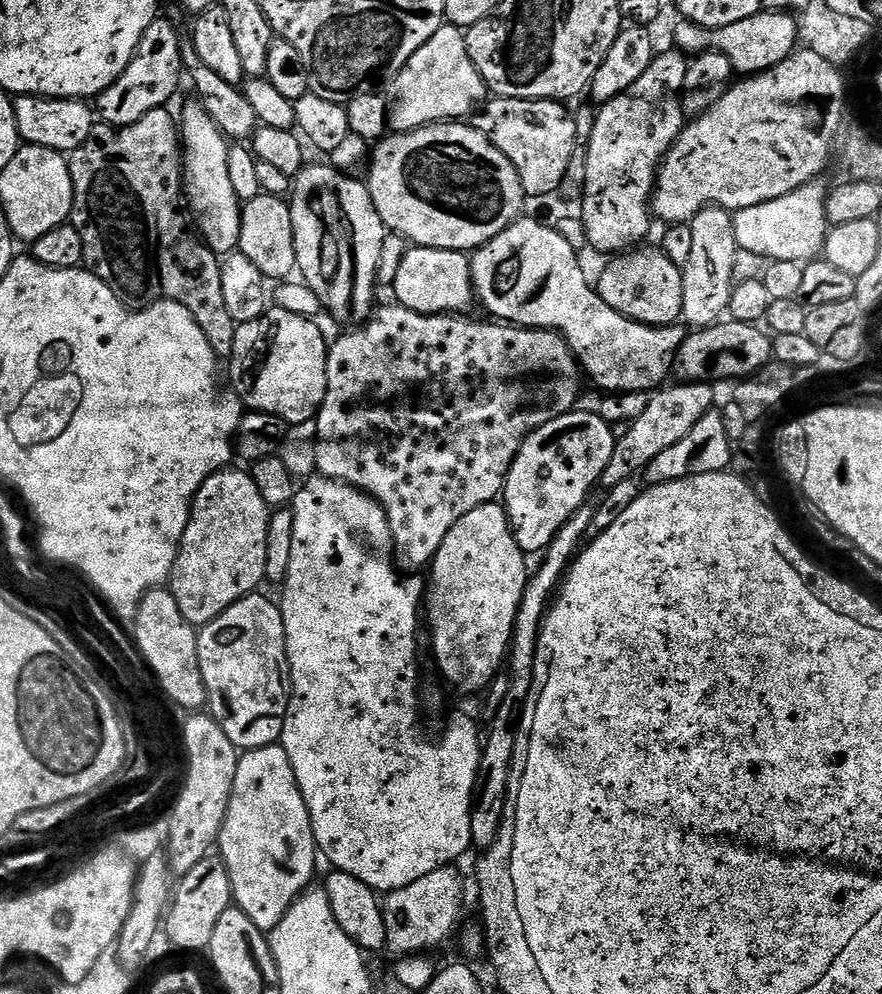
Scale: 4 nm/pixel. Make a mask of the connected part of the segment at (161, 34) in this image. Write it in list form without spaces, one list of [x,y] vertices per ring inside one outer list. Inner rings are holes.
[[[157,18],[145,30],[142,34],[142,42],[138,42],[138,50],[134,54],[130,66],[126,66],[126,70],[122,70],[122,74],[114,82],[114,86],[107,88],[101,96],[95,97],[94,108],[103,123],[110,124],[113,128],[125,128],[138,122],[138,118],[150,114],[150,110],[165,107],[169,103],[167,100],[179,90],[180,76],[182,78],[182,73],[185,71],[180,53],[181,39],[181,33],[176,33],[175,26],[164,18]]]

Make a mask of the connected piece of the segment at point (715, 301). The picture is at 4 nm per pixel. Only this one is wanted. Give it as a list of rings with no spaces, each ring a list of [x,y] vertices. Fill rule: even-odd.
[[[704,208],[690,221],[690,235],[694,237],[694,251],[686,262],[682,278],[683,323],[693,329],[708,328],[725,319],[734,287],[734,254],[736,239],[732,229],[732,212],[726,208]],[[688,323],[688,324],[687,324]]]

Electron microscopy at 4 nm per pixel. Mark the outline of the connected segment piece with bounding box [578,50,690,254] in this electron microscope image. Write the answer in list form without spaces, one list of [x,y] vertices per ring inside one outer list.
[[[679,50],[671,51],[657,54],[650,62],[650,70],[630,90],[599,105],[595,113],[586,157],[585,188],[578,204],[589,249],[625,253],[635,249],[654,225],[650,205],[656,174],[686,123],[682,93],[690,60]]]

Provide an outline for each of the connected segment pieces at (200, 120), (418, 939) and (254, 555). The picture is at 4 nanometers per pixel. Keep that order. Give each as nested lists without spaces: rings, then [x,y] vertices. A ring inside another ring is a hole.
[[[199,102],[186,105],[184,113],[179,113],[178,131],[182,141],[182,192],[186,197],[187,211],[199,235],[208,245],[208,249],[221,258],[227,257],[227,252],[235,253],[240,247],[240,210],[242,207],[242,202],[234,194],[234,186],[230,183],[230,173],[226,171],[229,141]]]
[[[449,866],[440,869],[434,870],[433,873],[426,874],[424,878],[420,878],[416,882],[411,882],[410,886],[402,886],[402,890],[394,890],[393,892],[387,893],[383,897],[382,907],[385,918],[385,926],[386,926],[386,938],[387,938],[387,951],[397,952],[397,957],[405,957],[405,956],[415,956],[417,954],[432,954],[432,951],[435,948],[440,948],[444,943],[447,942],[448,939],[451,938],[452,935],[455,937],[457,935],[458,929],[461,927],[460,924],[460,907],[464,904],[464,884],[460,881],[460,872],[458,870],[459,867]]]
[[[232,466],[206,478],[192,504],[192,517],[182,534],[170,577],[174,602],[178,602],[186,622],[194,626],[209,624],[265,583],[269,515],[268,503],[258,494],[258,486],[247,471],[239,472]]]

